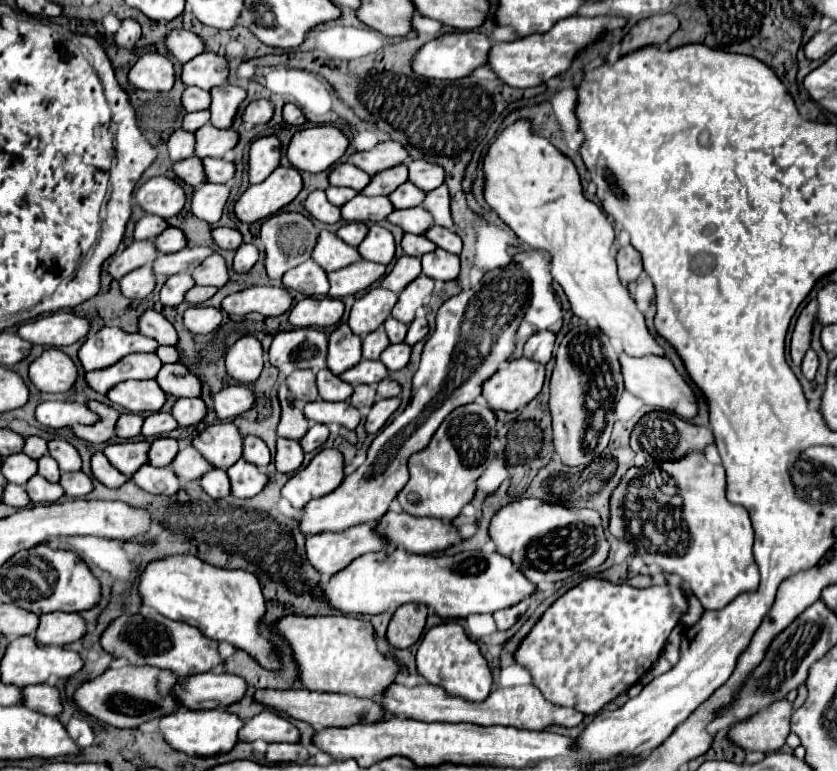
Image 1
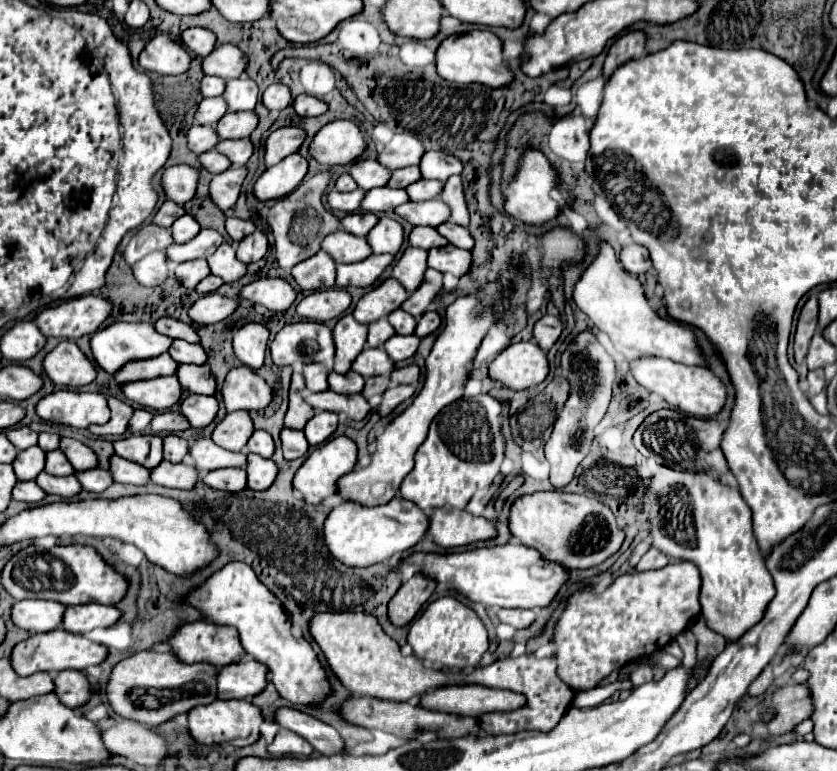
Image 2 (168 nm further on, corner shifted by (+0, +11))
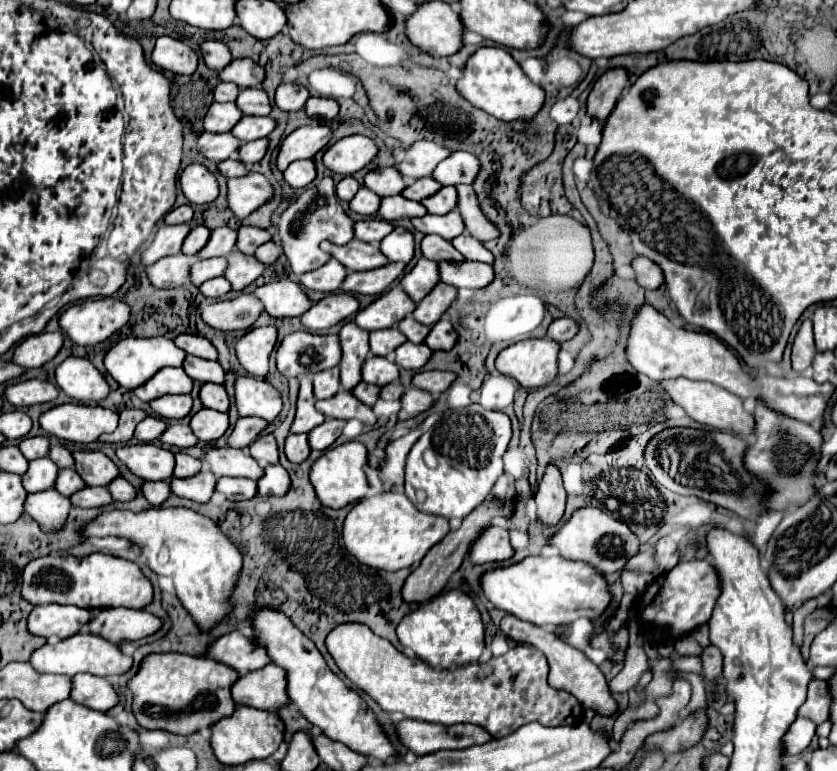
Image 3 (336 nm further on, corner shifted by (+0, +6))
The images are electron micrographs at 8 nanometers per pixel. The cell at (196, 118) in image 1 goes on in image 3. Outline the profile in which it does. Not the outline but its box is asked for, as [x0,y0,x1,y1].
[204,103,242,133]

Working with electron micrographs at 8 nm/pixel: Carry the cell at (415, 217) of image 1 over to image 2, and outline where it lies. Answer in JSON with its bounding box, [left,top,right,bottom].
[394,200,450,226]

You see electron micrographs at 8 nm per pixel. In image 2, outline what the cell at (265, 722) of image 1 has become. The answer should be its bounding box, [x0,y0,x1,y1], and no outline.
[274,708,342,754]

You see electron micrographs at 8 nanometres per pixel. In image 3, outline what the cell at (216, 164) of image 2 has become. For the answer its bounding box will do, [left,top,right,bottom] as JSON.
[218,159,248,177]

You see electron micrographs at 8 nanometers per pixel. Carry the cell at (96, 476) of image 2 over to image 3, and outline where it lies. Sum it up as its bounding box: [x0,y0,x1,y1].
[108,477,138,501]

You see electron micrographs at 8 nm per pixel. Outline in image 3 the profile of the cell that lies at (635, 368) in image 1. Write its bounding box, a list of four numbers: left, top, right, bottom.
[662,379,754,435]

